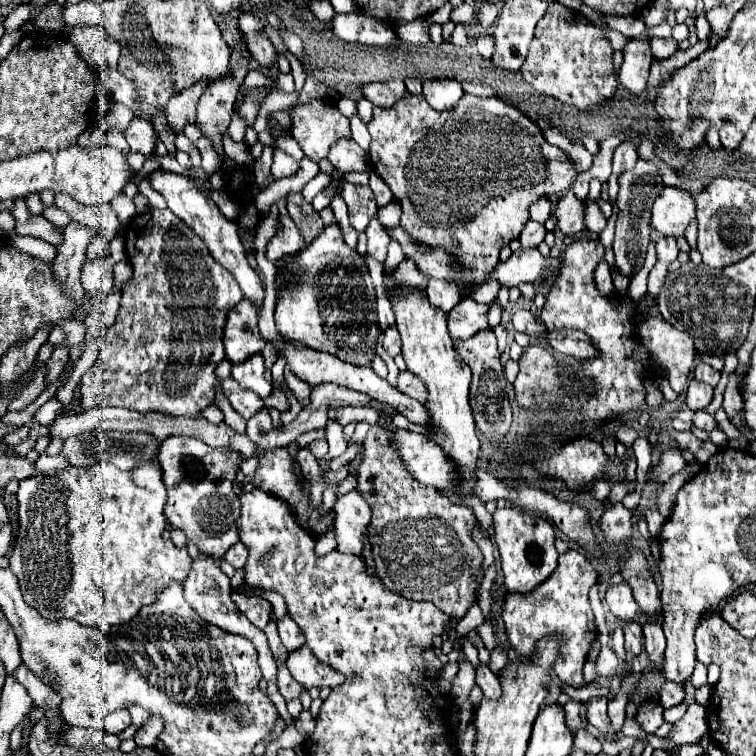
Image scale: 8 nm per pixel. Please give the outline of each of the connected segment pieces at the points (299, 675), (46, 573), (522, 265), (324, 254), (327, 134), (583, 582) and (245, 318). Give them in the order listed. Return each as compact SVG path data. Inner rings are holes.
M306 645L300 647L298 651L292 651L286 659L286 665L288 665L292 677L306 689L338 687L346 679L332 667L326 667L326 663L318 663L318 659L314 659L314 653Z
M150 461L150 463L142 463L138 469L124 473L118 467L114 467L112 463L98 463L94 467L70 467L66 471L58 471L54 475L44 477L42 473L32 477L32 479L24 479L20 481L20 489L18 489L18 513L20 513L20 529L18 529L18 537L10 555L10 571L18 577L18 585L20 591L24 595L24 601L36 609L42 617L50 619L50 621L60 621L60 619L74 619L80 625L94 625L102 631L110 629L112 625L124 625L126 621L130 621L144 605L154 603L156 595L162 591L162 587L166 587L172 581L184 583L186 575L190 573L192 567L192 559L188 555L186 549L178 549L178 547L166 547L166 541L162 539L162 531L166 529L166 517L162 513L162 507L166 503L166 487L162 483L162 471L158 461Z
M522 249L520 253L512 253L512 257L504 263L498 263L486 279L494 279L500 287L518 287L520 283L536 283L542 275L544 257L538 249Z
M336 223L324 227L322 235L304 251L284 257L282 267L286 277L296 275L304 285L314 281L318 287L288 287L282 291L274 313L280 335L294 345L336 355L358 367L370 365L374 359L374 341L380 333L374 323L376 291L364 257L344 243L340 227Z
M314 99L292 111L292 137L306 157L320 161L336 139L351 137L350 121L340 115L332 101Z
M570 549L568 553L560 555L556 571L550 575L550 579L542 585L538 585L534 591L526 595L518 593L506 593L504 605L502 605L502 619L506 623L506 637L510 647L522 657L530 659L534 655L534 647L538 639L546 635L562 637L562 643L558 647L558 659L554 661L554 673L560 681L572 685L572 687L584 687L584 663L588 659L588 651L592 643L598 637L594 613L588 601L588 591L592 585L596 585L596 571L592 563L578 551Z
M242 299L228 311L222 339L230 363L244 363L250 355L262 351L266 341L258 331L258 309L250 299Z

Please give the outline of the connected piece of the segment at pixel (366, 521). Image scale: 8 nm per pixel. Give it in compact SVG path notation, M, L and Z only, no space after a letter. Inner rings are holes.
M350 491L336 501L336 541L338 551L345 554L362 553L362 537L370 524L370 507L360 491Z

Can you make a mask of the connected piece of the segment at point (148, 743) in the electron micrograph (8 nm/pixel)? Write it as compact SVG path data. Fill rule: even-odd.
M150 717L148 725L136 731L134 741L138 747L154 747L158 743L158 735L162 731L162 719L160 717Z

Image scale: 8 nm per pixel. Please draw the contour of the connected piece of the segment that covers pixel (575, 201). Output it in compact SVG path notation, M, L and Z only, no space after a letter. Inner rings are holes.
M570 191L570 197L562 197L554 211L554 217L558 219L558 229L566 235L576 235L580 231L586 231L584 211L586 211L584 203Z

